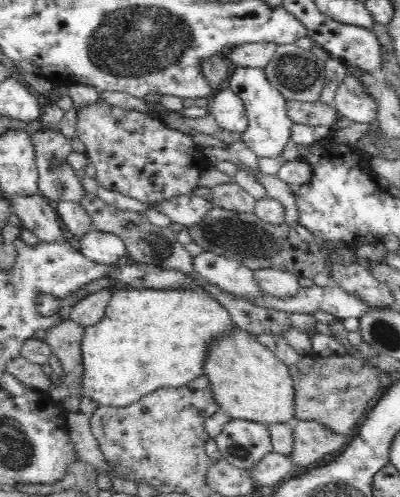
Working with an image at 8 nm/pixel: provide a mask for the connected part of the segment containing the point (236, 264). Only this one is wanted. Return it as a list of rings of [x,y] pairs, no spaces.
[[[203,252],[193,258],[191,266],[203,280],[231,292],[233,296],[265,296],[265,292],[255,284],[253,270],[239,260],[219,256],[217,252]]]

